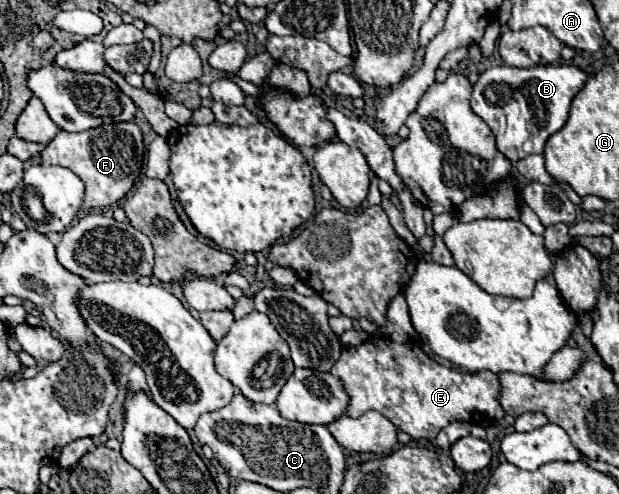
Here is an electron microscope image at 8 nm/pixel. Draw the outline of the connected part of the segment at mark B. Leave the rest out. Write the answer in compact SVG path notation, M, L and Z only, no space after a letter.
M509 65L489 67L479 73L477 83L473 85L471 109L479 115L497 137L497 147L511 163L527 157L523 145L529 141L529 153L543 153L545 141L549 135L559 131L569 113L569 105L577 91L585 85L589 75L577 65L543 65L531 69L517 69Z

